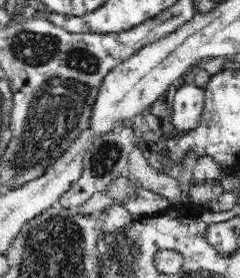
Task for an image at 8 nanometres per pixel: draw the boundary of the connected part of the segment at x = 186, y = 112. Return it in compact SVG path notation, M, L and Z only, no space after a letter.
M183 83L174 97L175 129L194 129L205 105L206 89L196 83Z

